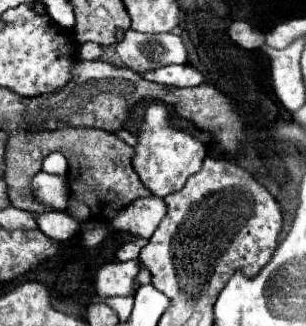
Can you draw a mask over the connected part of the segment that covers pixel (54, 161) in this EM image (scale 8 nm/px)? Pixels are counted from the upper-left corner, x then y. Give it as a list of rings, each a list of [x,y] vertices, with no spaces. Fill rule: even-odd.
[[[59,152],[49,154],[45,158],[45,162],[43,162],[43,170],[47,174],[57,174],[57,176],[63,176],[65,178],[67,176],[67,160],[65,160],[65,156],[59,154]]]

